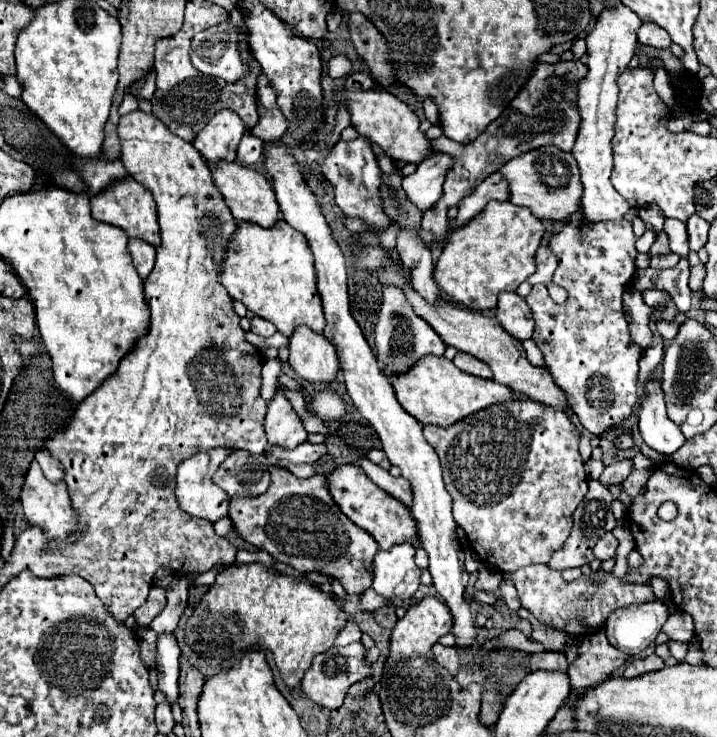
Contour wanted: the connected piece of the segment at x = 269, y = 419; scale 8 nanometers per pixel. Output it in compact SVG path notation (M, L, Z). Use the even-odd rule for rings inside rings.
M280 390L268 402L264 430L266 430L266 438L270 446L282 446L286 450L296 448L308 438L298 414L294 412L294 408L290 406L290 402Z

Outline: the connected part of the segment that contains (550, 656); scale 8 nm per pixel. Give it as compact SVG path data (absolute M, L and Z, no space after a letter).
M542 652L542 654L532 654L530 658L530 668L532 670L568 670L566 656L560 652Z

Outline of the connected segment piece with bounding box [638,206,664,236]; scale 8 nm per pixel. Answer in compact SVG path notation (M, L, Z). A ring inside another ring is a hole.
M656 206L642 208L638 216L640 216L644 222L650 222L650 224L652 224L652 230L654 230L656 236L662 232L662 226L664 226L664 214L662 214Z

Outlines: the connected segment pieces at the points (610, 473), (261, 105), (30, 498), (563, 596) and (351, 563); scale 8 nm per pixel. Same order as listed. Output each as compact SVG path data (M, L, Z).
M620 460L620 462L612 462L610 466L606 466L598 480L600 480L604 486L622 484L630 472L632 472L632 460Z
M258 76L256 82L256 104L258 124L250 130L250 134L264 142L278 142L288 130L288 120L282 116L282 110L278 110L276 90L272 90L272 84L264 76Z
M36 460L28 468L26 482L20 492L20 500L22 500L20 504L22 504L28 524L40 526L48 538L66 538L66 536L70 536L72 530L76 530L76 512L70 506L70 496L68 496L66 484L64 482L56 482L56 484L48 482L48 478L42 474Z
M534 564L534 566L520 568L512 574L504 574L504 576L516 584L522 606L528 612L532 612L532 616L540 624L564 630L566 634L572 634L572 636L586 636L586 634L596 632L598 628L604 628L604 622L610 616L610 612L622 606L654 600L654 592L650 586L634 586L602 570L598 570L596 574L602 576L602 582L594 582L592 576L582 576L580 580L566 584L560 572L550 570L544 564Z
M270 468L270 472L272 484L266 494L230 500L228 516L240 538L254 548L266 550L276 562L288 564L300 574L320 572L336 578L350 596L364 594L372 586L372 558L378 552L376 540L340 512L328 492L326 476L316 474L300 480L282 468Z

